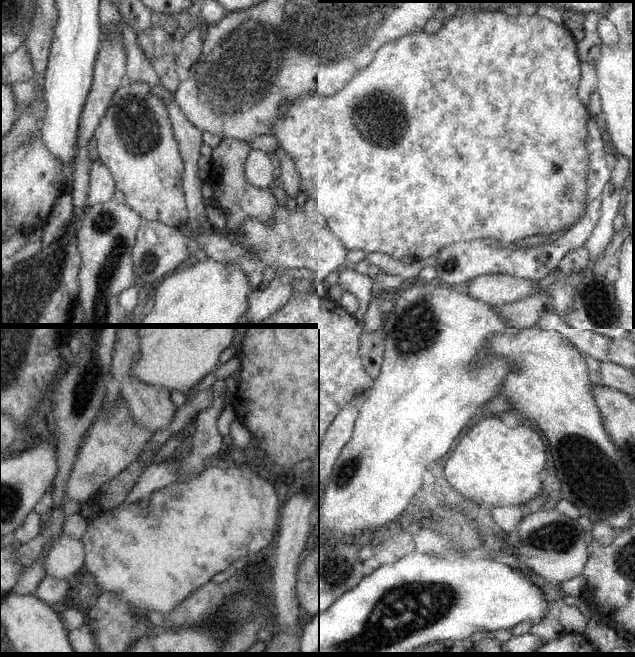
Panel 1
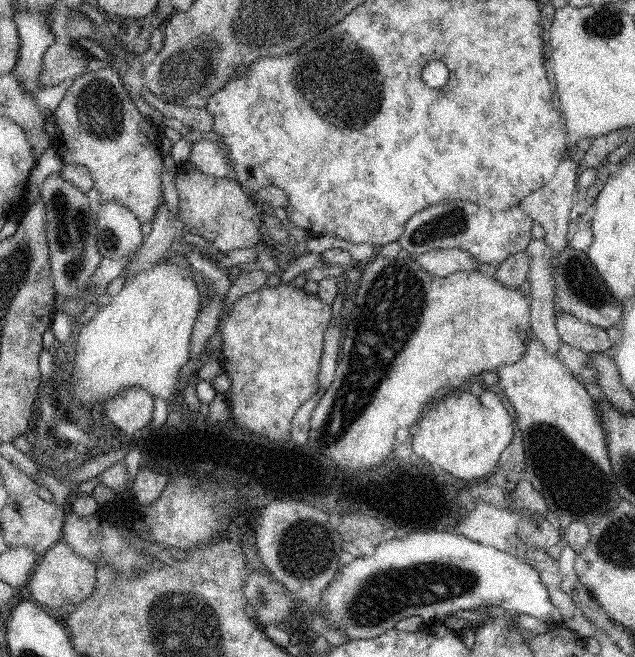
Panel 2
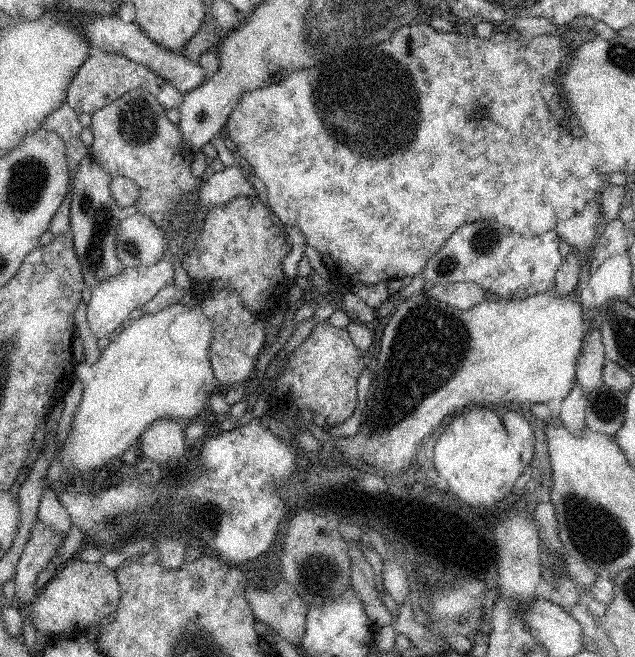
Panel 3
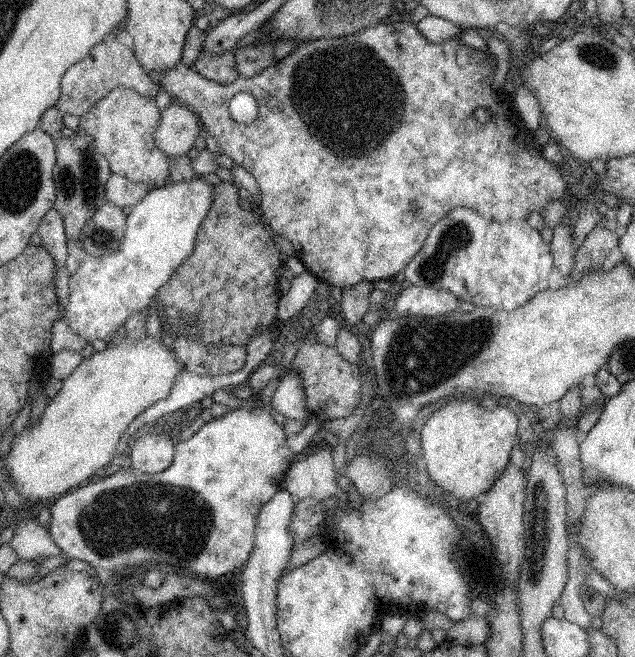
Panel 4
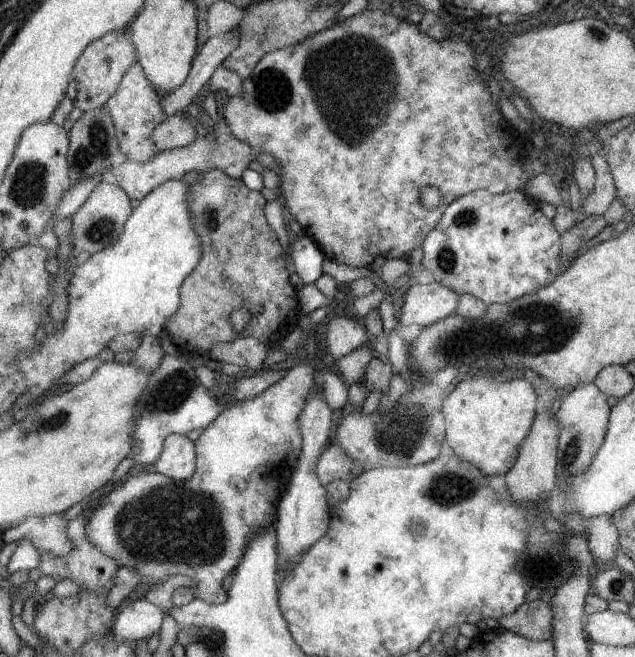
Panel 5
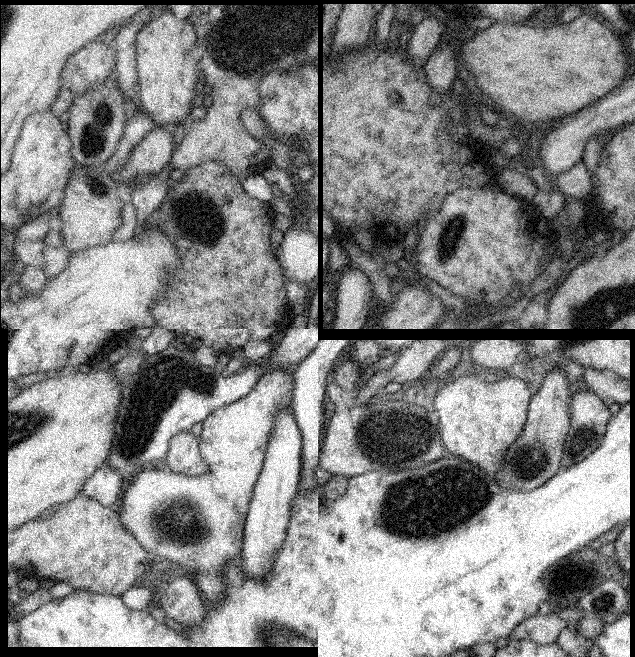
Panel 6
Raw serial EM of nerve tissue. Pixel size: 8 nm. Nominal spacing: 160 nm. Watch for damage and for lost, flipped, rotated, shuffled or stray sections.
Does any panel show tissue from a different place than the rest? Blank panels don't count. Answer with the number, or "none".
none

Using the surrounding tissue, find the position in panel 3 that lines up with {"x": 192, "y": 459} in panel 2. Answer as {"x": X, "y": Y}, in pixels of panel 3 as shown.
{"x": 213, "y": 481}

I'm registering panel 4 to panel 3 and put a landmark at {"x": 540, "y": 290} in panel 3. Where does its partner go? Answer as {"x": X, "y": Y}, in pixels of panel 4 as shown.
{"x": 527, "y": 292}

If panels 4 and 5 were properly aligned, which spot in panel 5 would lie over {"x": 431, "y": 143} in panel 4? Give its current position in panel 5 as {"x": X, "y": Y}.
{"x": 444, "y": 132}

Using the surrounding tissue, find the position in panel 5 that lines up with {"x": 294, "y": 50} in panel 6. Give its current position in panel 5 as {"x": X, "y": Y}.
{"x": 293, "y": 45}

